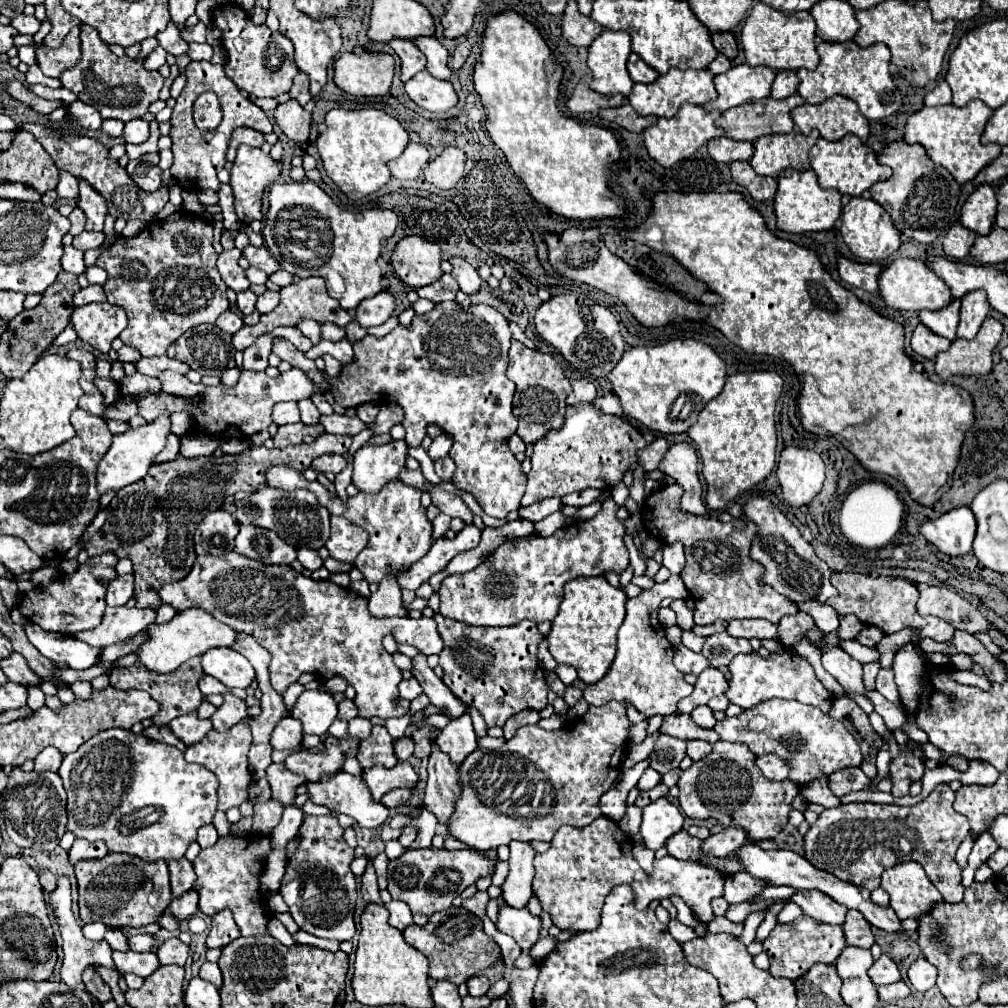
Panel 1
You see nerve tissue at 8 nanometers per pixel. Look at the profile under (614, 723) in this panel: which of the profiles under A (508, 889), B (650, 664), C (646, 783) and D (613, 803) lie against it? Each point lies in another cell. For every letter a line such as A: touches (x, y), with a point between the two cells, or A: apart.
A: touches (518, 839)
B: touches (607, 702)
C: apart
D: touches (606, 791)

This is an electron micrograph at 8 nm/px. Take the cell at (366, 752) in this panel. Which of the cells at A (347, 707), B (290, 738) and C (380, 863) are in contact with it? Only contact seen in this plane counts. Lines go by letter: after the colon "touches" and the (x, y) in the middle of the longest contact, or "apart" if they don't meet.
A: apart
B: apart
C: apart

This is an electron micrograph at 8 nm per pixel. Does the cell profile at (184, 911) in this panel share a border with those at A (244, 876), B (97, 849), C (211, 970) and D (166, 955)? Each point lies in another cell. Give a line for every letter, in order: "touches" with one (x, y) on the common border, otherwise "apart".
A: touches (198, 896)
B: apart
C: apart
D: apart

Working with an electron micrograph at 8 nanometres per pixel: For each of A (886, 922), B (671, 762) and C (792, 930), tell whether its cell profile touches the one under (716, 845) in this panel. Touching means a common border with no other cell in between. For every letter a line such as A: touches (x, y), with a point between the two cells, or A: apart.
A: touches (739, 848)
B: apart
C: apart

